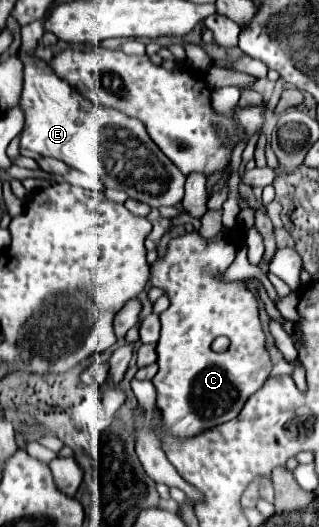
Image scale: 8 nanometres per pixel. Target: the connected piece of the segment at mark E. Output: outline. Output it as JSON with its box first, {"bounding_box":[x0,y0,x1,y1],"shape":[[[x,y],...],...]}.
{"bounding_box":[19,50,185,208],"shape":[[[19,50],[19,54],[25,62],[25,82],[19,102],[25,112],[21,148],[57,158],[69,166],[69,172],[59,176],[59,182],[48,180],[50,186],[71,184],[93,190],[93,186],[101,182],[105,198],[123,204],[129,194],[129,198],[145,202],[151,208],[175,206],[183,200],[185,174],[181,174],[179,168],[173,166],[171,160],[155,146],[139,120],[113,108],[95,106],[91,100],[75,92],[65,80],[55,76],[49,64],[39,58],[31,58],[23,50]]]}

